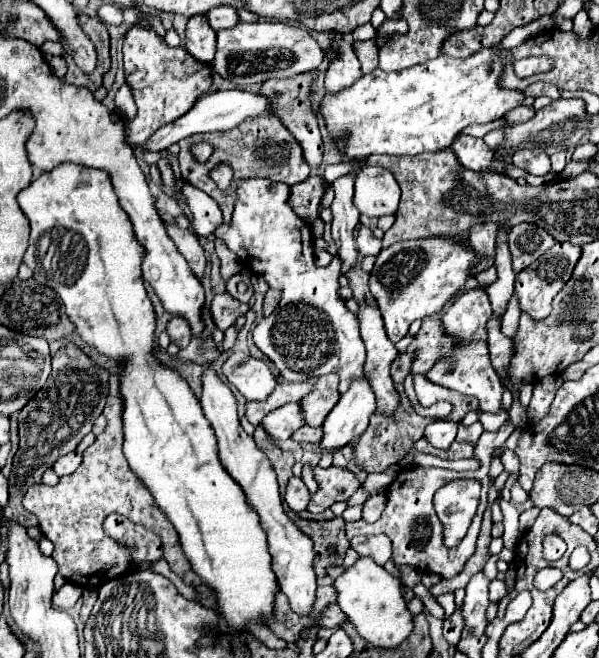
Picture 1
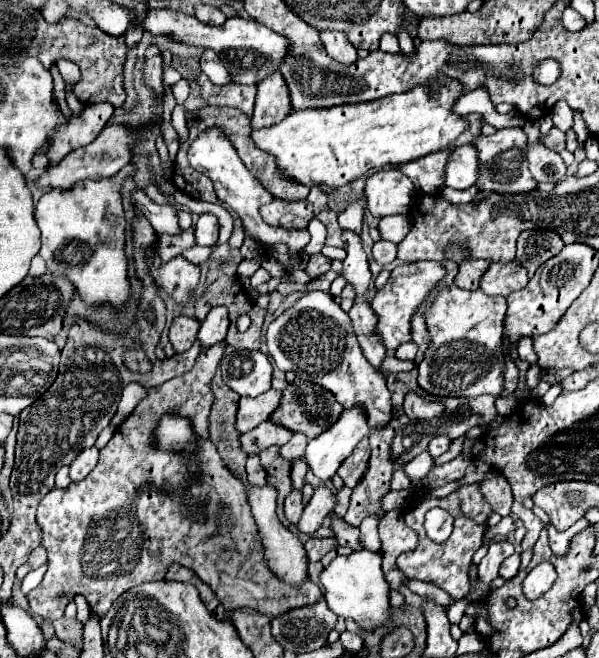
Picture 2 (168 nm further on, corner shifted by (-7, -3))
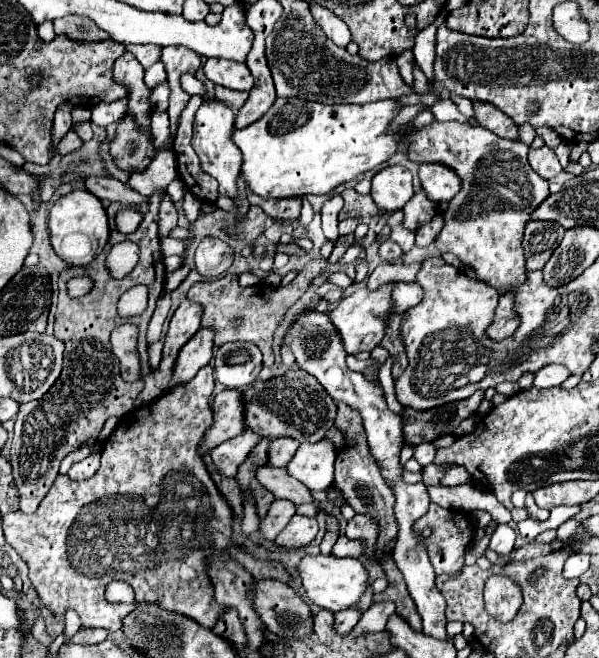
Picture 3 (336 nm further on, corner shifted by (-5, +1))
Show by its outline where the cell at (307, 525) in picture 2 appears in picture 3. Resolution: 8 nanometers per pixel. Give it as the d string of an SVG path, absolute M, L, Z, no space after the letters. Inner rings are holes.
M296 513L292 521L286 525L286 529L276 537L276 543L290 549L300 549L308 545L316 537L316 533L318 533L316 519Z

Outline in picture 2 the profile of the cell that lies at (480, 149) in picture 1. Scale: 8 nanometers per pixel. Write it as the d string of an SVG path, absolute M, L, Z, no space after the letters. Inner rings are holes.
M470 145L456 147L444 169L444 185L452 189L468 189L478 177L478 159L476 149Z

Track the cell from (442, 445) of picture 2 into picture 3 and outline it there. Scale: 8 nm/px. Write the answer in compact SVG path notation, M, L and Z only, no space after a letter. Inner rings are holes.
M422 443L422 445L418 445L418 447L416 447L414 457L418 459L418 463L420 463L422 467L426 467L426 465L430 465L430 463L434 461L436 451L438 451L438 447L436 447L434 443L426 443L426 445Z

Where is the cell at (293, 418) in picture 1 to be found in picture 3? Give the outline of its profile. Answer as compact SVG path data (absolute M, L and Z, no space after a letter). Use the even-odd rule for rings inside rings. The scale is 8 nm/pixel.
M246 429L244 433L240 433L238 437L232 437L228 441L224 441L222 445L212 449L212 459L218 471L222 471L226 477L232 477L236 473L236 469L246 461L246 457L250 455L250 451L262 441L264 437Z

